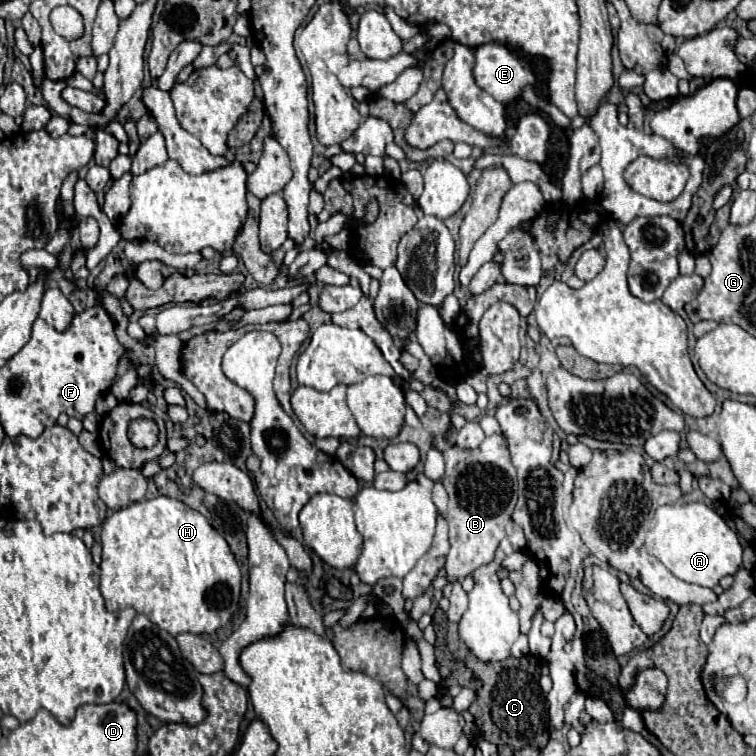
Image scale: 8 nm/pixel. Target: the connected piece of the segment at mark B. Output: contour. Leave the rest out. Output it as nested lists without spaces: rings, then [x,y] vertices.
[[[490,435],[476,449],[446,449],[446,475],[442,483],[448,491],[448,525],[450,553],[446,557],[446,575],[452,581],[468,577],[474,569],[492,563],[494,553],[504,537],[504,527],[516,505],[516,469],[510,461],[504,435]]]

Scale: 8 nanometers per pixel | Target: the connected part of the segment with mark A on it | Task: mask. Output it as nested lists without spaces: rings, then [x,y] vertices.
[[[704,503],[658,507],[650,521],[646,549],[678,579],[702,587],[714,587],[722,577],[734,575],[742,565],[742,545],[738,535],[712,507]]]

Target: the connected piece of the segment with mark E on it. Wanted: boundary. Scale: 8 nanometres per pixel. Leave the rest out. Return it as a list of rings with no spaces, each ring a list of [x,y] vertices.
[[[486,43],[486,45],[480,45],[476,49],[476,65],[474,65],[474,73],[476,73],[476,83],[492,93],[492,97],[496,97],[496,101],[500,101],[502,105],[510,105],[512,101],[520,99],[522,95],[522,89],[526,85],[534,85],[536,83],[536,75],[530,67],[530,63],[518,55],[514,49],[510,49],[508,45],[504,43]]]

